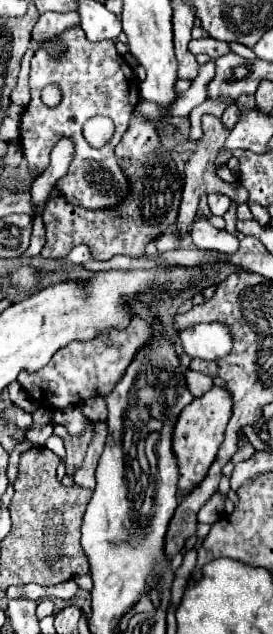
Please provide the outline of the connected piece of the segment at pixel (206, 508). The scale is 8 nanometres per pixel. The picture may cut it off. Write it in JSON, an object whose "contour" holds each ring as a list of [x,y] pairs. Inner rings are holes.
{"contour":[[[217,491],[209,501],[197,513],[197,520],[200,523],[212,525],[217,522],[224,512],[226,496]]]}

